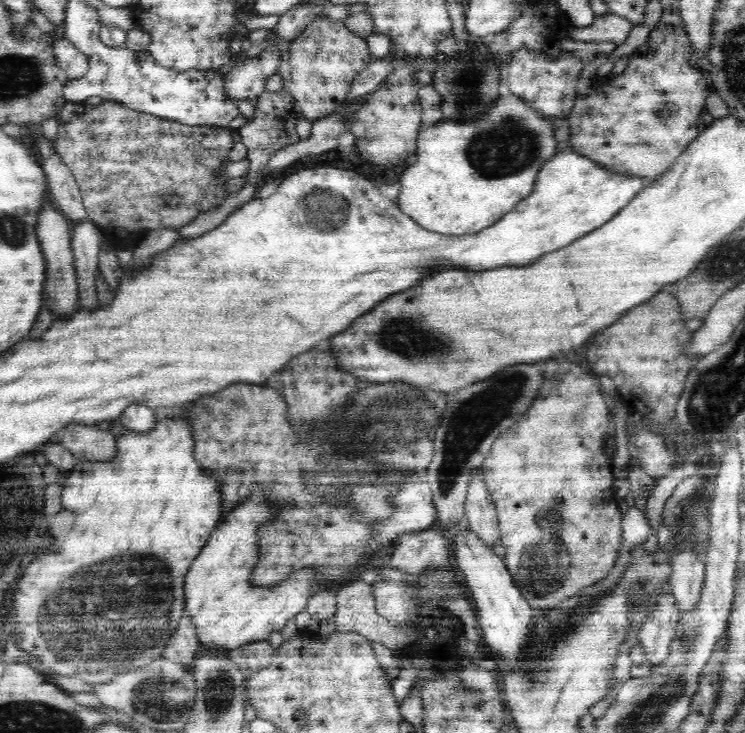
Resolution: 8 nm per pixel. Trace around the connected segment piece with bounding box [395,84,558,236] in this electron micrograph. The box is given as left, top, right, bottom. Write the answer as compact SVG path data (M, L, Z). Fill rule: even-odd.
M502 84L500 100L490 105L490 110L476 120L444 120L419 132L417 136L416 162L402 173L400 194L395 202L400 211L412 216L426 230L469 235L500 220L516 204L534 190L540 168L558 154L558 142L554 138L554 124L536 108L512 96Z

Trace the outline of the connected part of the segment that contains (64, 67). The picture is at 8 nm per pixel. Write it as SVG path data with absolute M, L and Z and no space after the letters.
M63 38L53 45L55 62L68 79L84 78L88 71L88 57L79 48Z

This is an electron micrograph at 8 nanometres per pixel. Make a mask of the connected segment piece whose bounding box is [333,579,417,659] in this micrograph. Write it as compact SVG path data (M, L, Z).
M349 579L342 585L339 585L335 595L337 604L333 620L338 633L358 633L370 641L380 642L380 644L384 644L386 648L392 650L394 656L400 657L401 659L404 658L404 651L410 651L405 650L406 648L414 648L414 646L412 646L412 640L417 636L416 628L414 628L411 622L408 622L408 628L401 630L399 626L395 626L386 618L383 618L383 616L376 611L372 585L361 580L351 581Z

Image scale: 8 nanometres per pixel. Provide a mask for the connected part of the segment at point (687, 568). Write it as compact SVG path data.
M686 548L674 556L672 572L669 578L669 590L676 597L676 609L679 616L695 609L705 579L705 560Z

